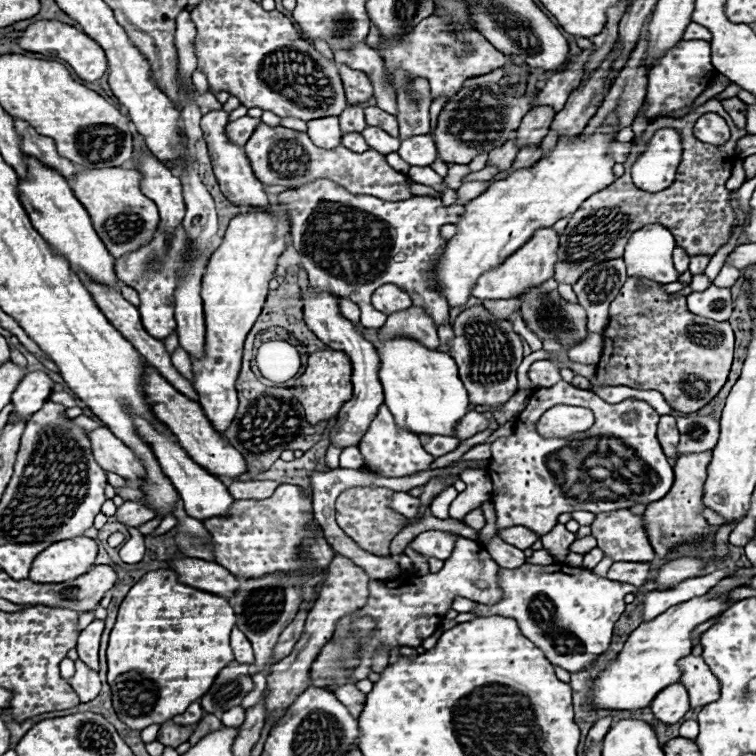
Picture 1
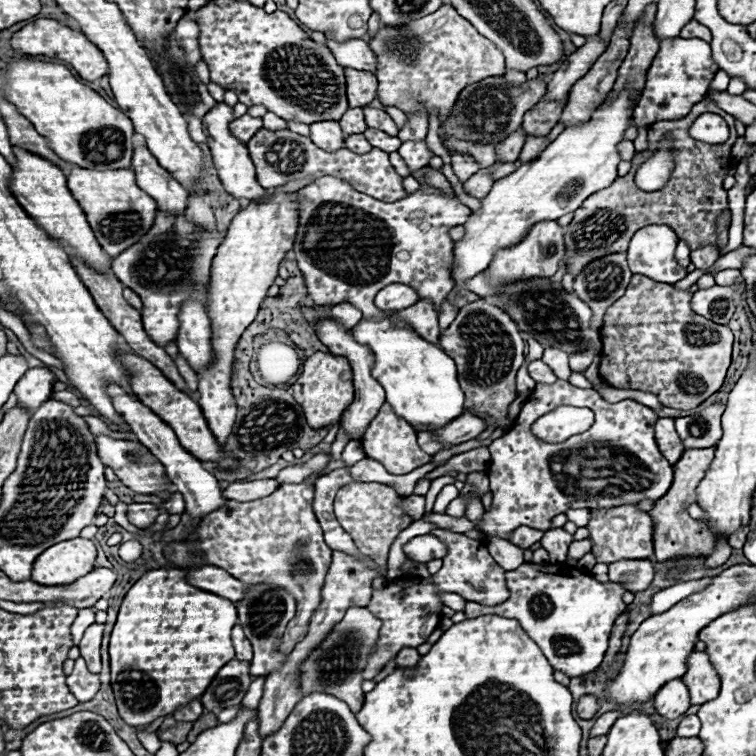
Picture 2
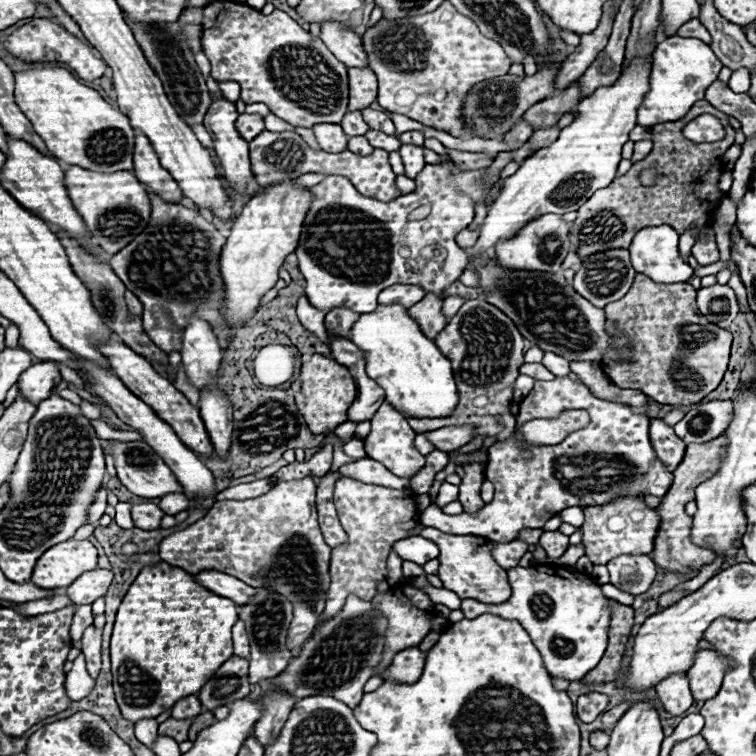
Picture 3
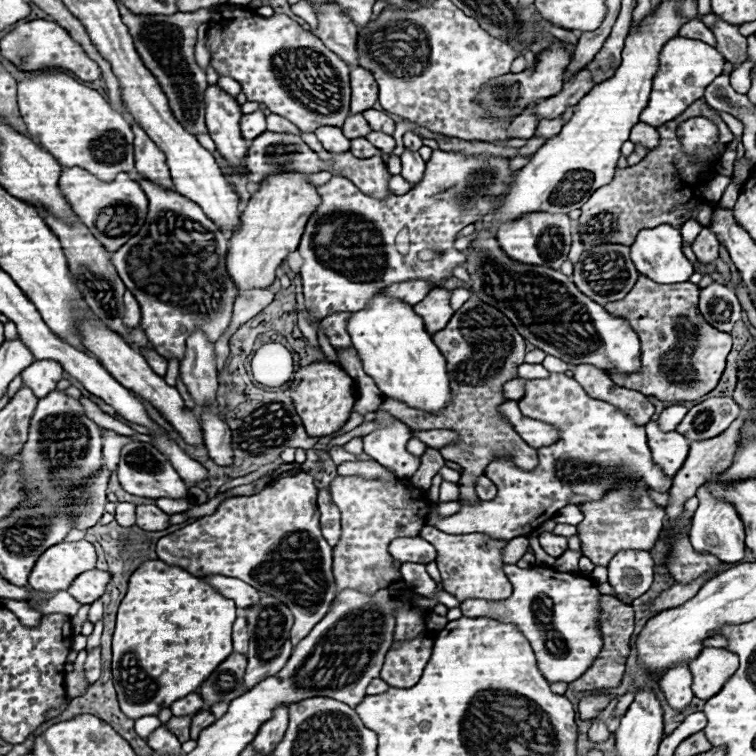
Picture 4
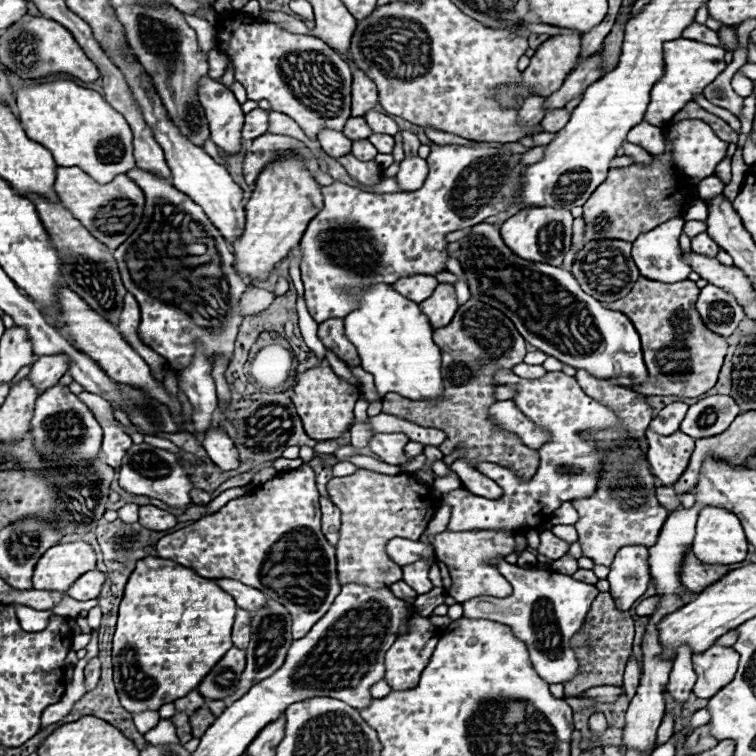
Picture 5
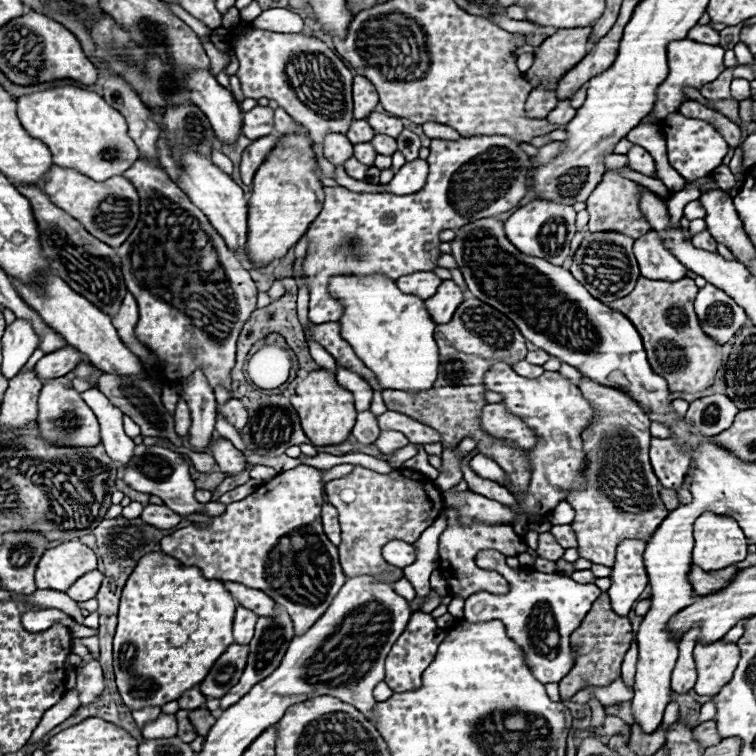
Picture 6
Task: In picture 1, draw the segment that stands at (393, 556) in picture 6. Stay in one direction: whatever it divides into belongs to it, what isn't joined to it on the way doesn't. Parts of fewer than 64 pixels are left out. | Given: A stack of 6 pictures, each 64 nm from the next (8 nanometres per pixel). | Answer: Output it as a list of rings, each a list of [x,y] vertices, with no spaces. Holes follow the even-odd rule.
[[[442,530],[422,532],[410,542],[410,548],[414,548],[416,552],[424,554],[426,558],[438,558],[438,560],[446,560],[452,554],[454,546],[456,546],[456,534]]]

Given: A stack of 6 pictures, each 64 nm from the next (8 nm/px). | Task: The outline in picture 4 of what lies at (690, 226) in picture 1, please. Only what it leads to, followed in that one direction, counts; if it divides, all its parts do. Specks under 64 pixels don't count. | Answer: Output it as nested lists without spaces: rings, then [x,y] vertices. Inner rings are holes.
[[[696,100],[684,114],[680,114],[680,118],[674,118],[672,122],[658,126],[658,146],[650,150],[642,162],[624,170],[616,170],[612,182],[596,190],[590,196],[590,200],[580,208],[582,214],[578,218],[578,234],[580,242],[584,244],[584,250],[590,250],[592,246],[600,244],[630,246],[642,228],[654,228],[660,224],[680,228],[694,216],[694,210],[706,202],[704,188],[716,176],[714,164],[702,166],[702,162],[692,160],[690,154],[682,150],[680,138],[676,136],[676,128],[680,126],[680,122],[686,122],[694,116],[706,116],[716,124],[719,130],[718,144],[726,146],[734,140],[734,134],[730,132],[720,114],[714,112],[704,100]]]

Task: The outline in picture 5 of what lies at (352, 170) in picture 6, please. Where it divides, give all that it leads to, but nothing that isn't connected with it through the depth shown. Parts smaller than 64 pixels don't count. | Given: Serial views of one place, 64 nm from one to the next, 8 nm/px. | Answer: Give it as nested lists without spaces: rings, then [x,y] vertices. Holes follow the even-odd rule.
[[[346,154],[346,156],[338,158],[338,162],[346,168],[348,176],[362,186],[378,186],[384,180],[382,178],[382,168],[376,160],[362,162],[362,160],[354,158],[352,154]]]

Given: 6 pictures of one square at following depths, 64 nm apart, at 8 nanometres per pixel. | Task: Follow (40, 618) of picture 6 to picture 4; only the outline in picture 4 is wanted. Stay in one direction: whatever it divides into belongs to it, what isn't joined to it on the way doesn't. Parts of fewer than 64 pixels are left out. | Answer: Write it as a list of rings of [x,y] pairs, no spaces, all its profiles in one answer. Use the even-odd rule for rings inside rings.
[[[2,600],[2,602],[4,602],[4,608],[12,610],[24,622],[24,626],[36,626],[42,618],[42,614],[32,610],[28,602],[14,602],[14,600]]]

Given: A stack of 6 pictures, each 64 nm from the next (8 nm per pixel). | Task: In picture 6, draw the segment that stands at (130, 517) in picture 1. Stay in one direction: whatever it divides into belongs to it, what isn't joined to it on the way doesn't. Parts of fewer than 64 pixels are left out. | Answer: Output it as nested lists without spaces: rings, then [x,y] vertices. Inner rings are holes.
[[[156,504],[144,506],[140,518],[142,518],[144,522],[148,522],[150,526],[158,526],[160,530],[168,530],[168,528],[176,526],[176,524],[182,520],[182,518],[180,518],[176,512],[172,512],[170,508],[166,508],[166,506],[156,506]]]

